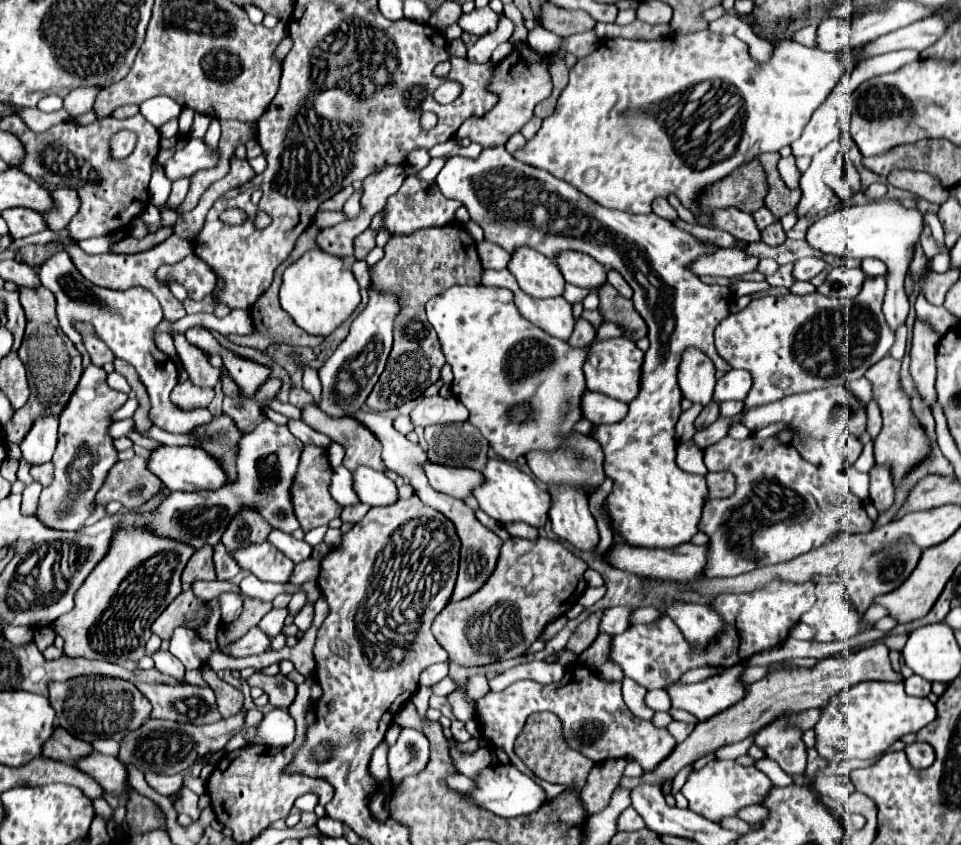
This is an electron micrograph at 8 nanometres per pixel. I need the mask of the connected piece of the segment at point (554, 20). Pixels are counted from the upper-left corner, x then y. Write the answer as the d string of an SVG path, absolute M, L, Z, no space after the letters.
M553 3L543 5L543 15L541 15L541 25L555 35L567 37L573 33L583 33L591 31L595 21L585 13L585 11L569 11L569 9L559 9Z

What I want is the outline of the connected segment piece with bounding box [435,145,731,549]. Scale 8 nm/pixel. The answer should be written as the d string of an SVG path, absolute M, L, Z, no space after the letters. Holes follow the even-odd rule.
M503 145L483 149L477 159L465 159L465 157L449 157L441 173L437 175L437 185L445 197L451 197L463 207L467 207L471 221L479 223L485 231L485 239L499 245L507 253L515 253L515 249L529 245L549 257L551 261L557 259L563 251L581 251L603 263L607 269L617 269L629 287L633 289L633 303L639 315L645 319L649 327L649 341L651 347L645 353L643 363L643 375L641 375L641 391L637 399L629 403L629 413L623 421L613 425L597 425L595 439L603 445L605 451L605 475L613 479L613 491L607 495L607 507L609 515L613 519L615 529L627 539L629 545L635 547L677 547L681 543L691 541L691 537L699 531L701 511L707 499L707 485L705 477L685 473L675 463L675 423L681 415L681 391L677 385L677 373L679 373L679 361L685 353L685 349L695 347L703 351L719 371L729 371L731 365L719 357L713 345L713 331L715 327L729 315L729 303L731 303L731 291L729 287L719 285L705 285L701 283L687 265L695 261L695 257L703 257L703 253L715 253L719 249L717 245L707 245L699 241L695 235L679 229L677 225L661 219L655 213L649 215L631 215L625 211L615 211L601 207L591 197L575 189L571 183L557 179L555 175L535 169L531 165L523 165L521 161L515 161L511 153ZM545 191L545 221L535 219L535 209L539 207L537 193Z

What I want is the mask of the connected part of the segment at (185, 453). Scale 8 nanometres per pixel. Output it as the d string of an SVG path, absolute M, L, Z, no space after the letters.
M161 445L149 459L149 469L171 491L215 491L227 485L227 471L199 447L167 447Z

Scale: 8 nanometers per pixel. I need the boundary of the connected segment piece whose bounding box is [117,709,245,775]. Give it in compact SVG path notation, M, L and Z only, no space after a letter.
M245 709L235 717L221 719L217 723L203 725L203 727L195 727L189 723L165 721L165 719L147 719L139 729L131 731L127 737L121 739L117 759L123 765L137 767L141 773L153 771L157 775L175 775L175 773L185 771L197 759L197 755L205 755L209 751L223 749L225 743L241 729L243 719L245 719Z

